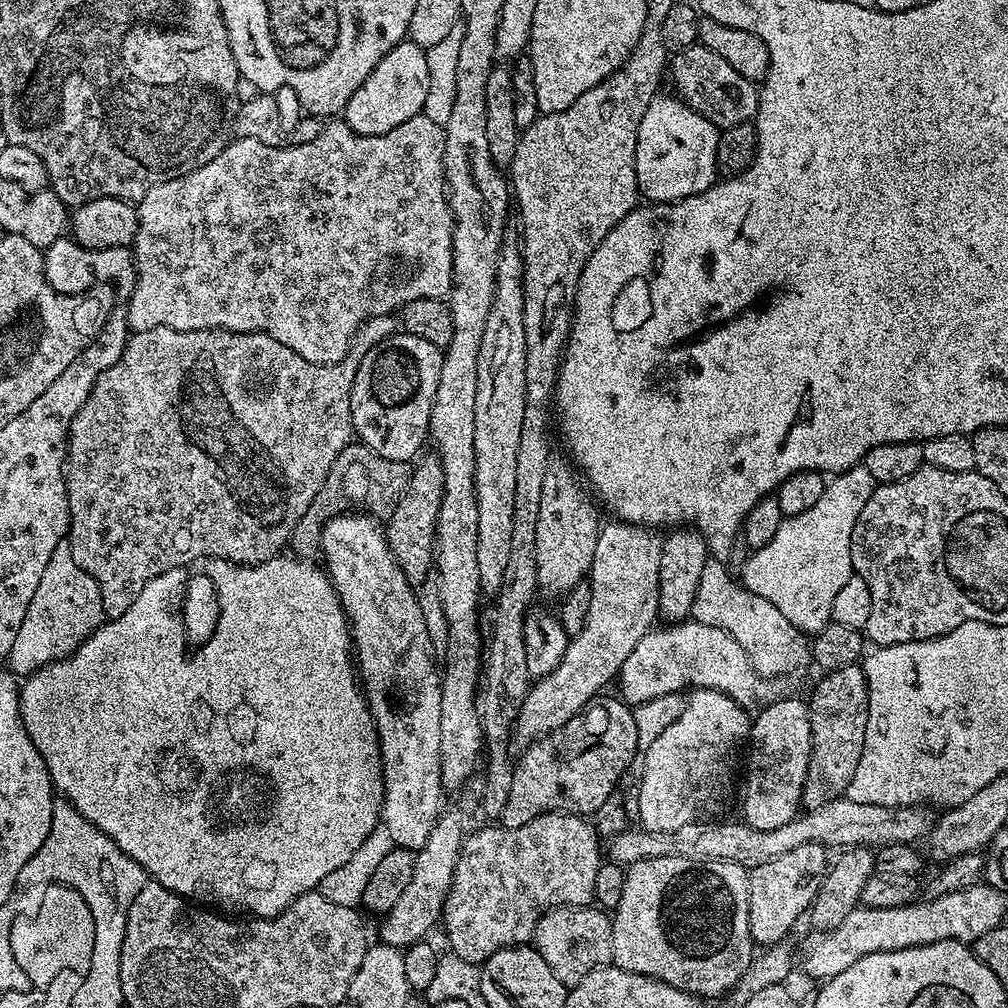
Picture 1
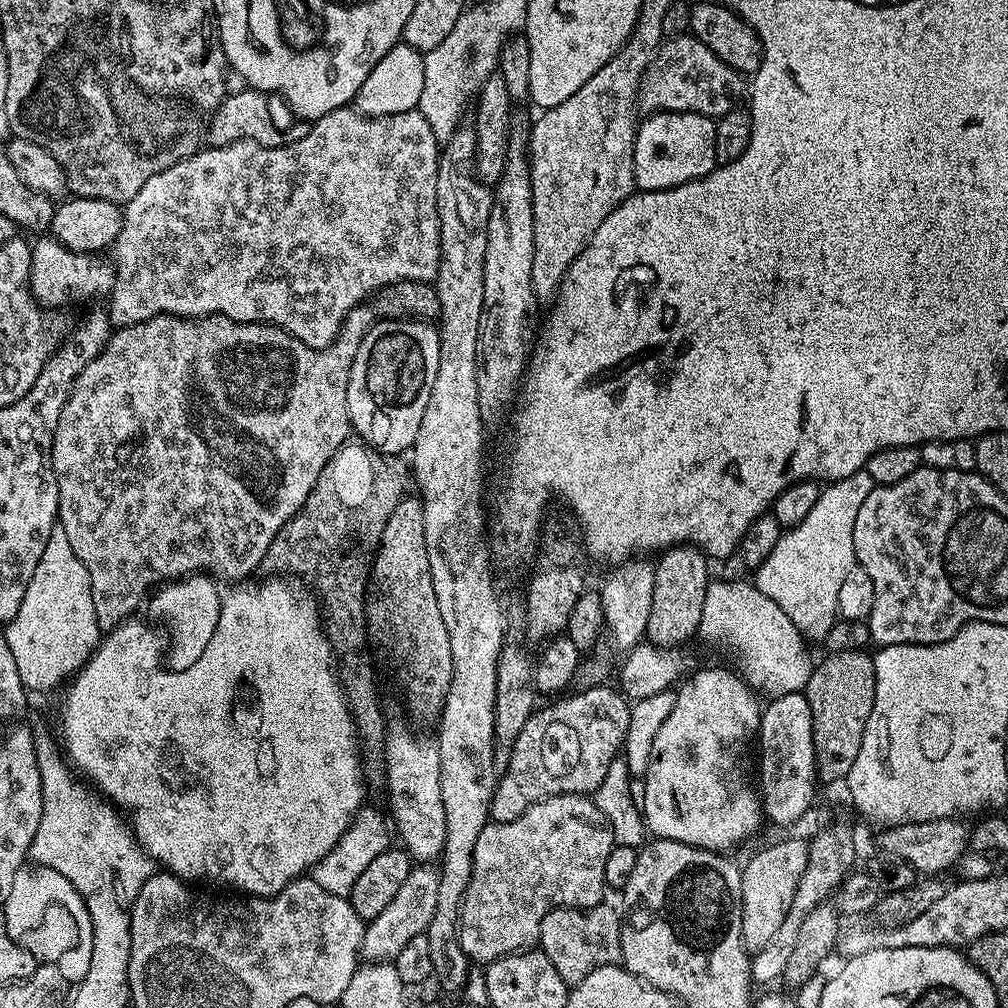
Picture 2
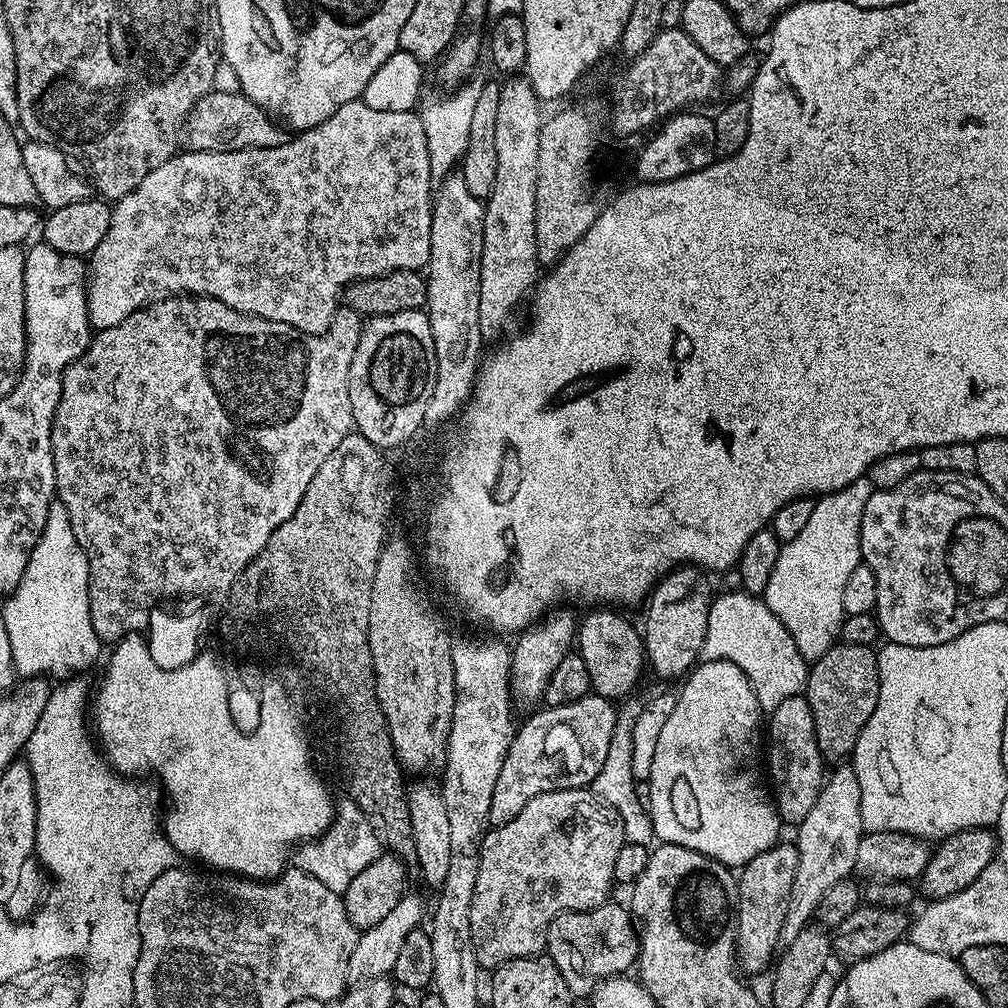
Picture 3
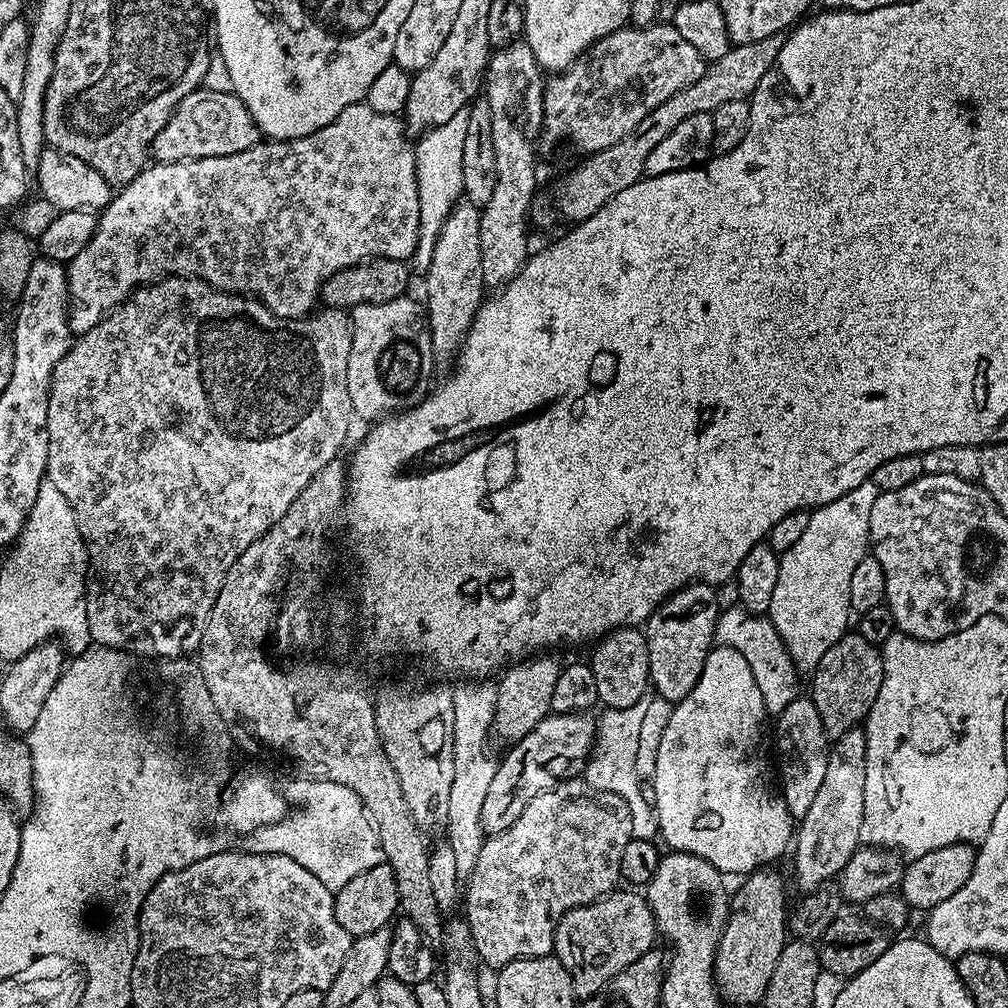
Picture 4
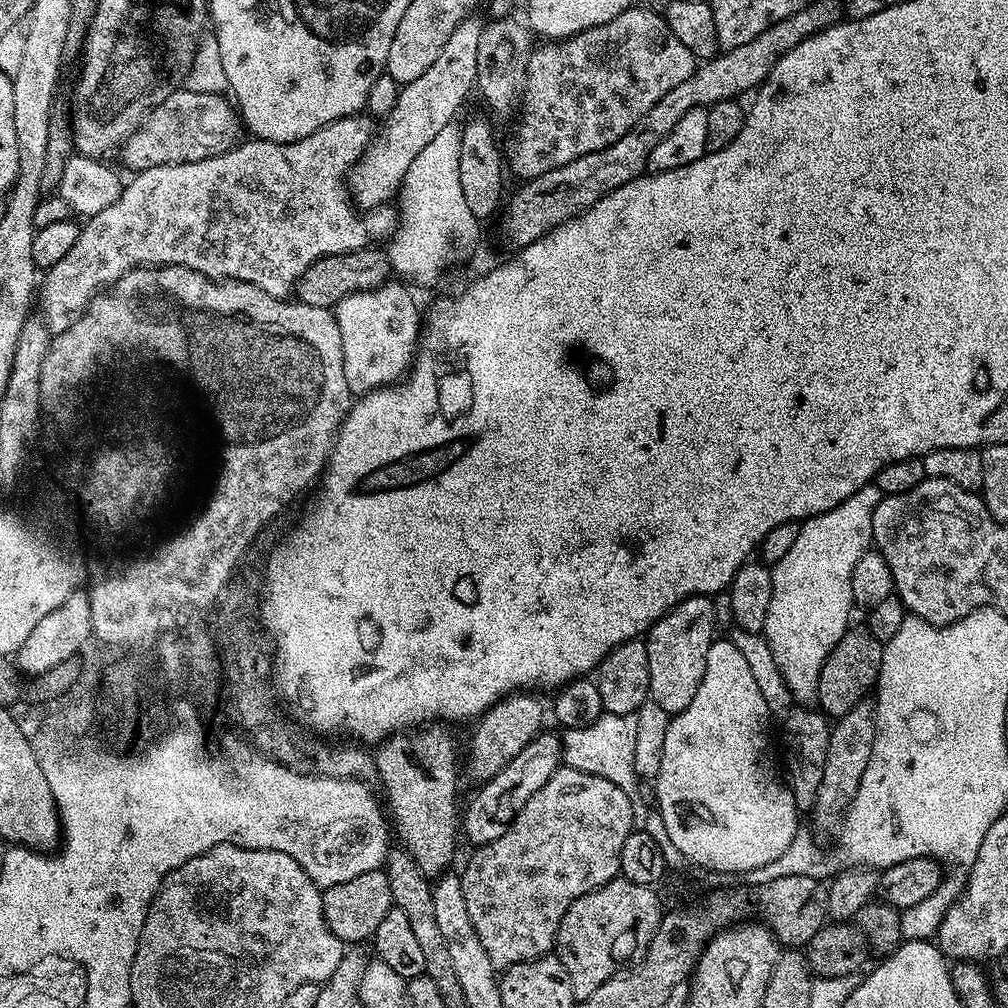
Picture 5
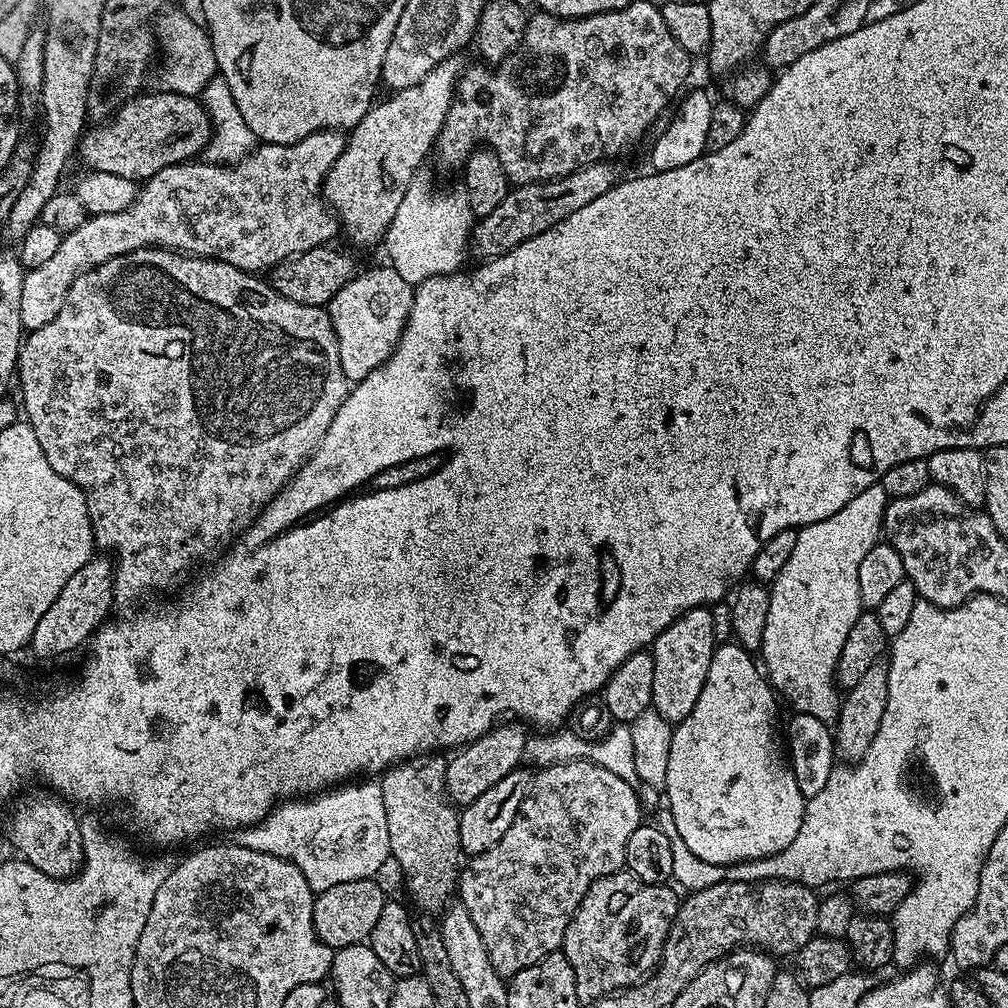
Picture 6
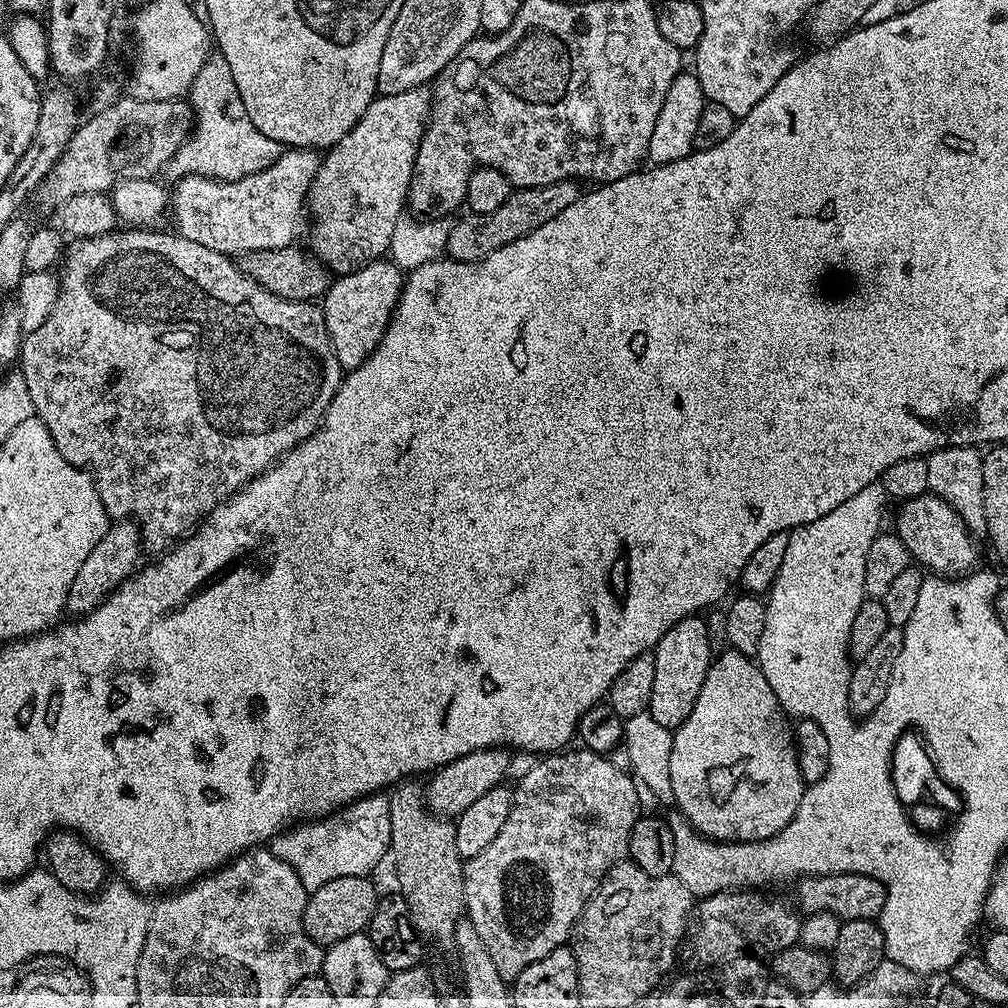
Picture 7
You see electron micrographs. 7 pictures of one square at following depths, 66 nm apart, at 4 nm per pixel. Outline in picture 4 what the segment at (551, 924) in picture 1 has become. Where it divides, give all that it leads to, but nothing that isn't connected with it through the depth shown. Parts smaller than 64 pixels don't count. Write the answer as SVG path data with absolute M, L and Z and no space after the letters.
M613 890L592 904L571 908L558 922L554 954L562 962L562 966L566 966L566 974L570 974L570 982L574 986L574 994L577 998L587 998L603 993L607 989L608 983L619 972L626 970L626 966L630 966L635 960L642 958L642 954L653 951L652 936L657 935L657 930L647 899L641 893L639 896L636 893L639 891L636 890L620 891Z

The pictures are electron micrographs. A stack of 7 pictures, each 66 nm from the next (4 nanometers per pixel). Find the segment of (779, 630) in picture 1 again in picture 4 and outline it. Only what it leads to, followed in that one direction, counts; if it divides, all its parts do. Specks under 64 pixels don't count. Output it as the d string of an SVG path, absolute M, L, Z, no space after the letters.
M730 606L721 611L721 616L728 616L728 624L732 624L732 636L717 636L715 643L719 647L737 650L753 671L754 682L762 693L765 713L771 717L780 716L790 702L800 694L798 679L800 674L793 665L785 644L767 617L755 616L739 606Z

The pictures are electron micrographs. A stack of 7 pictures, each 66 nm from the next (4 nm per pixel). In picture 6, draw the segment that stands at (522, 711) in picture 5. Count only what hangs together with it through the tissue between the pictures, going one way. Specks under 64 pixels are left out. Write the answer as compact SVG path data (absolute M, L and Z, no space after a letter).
M500 722L486 734L482 734L482 738L478 738L473 744L463 745L453 755L457 756L453 760L449 759L444 766L444 791L447 799L456 806L474 802L474 798L478 798L478 794L486 794L486 790L490 790L490 786L494 786L497 782L502 782L502 778L506 778L506 774L510 774L515 768L519 767L521 765L522 748L530 737L529 733L524 731L526 731L526 728L523 723Z

